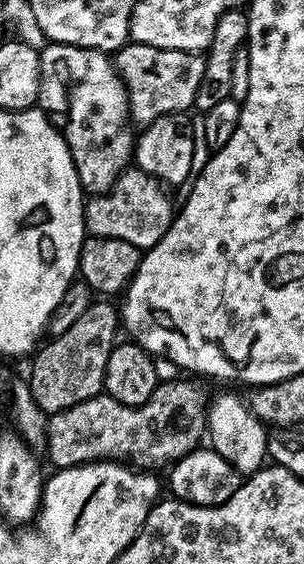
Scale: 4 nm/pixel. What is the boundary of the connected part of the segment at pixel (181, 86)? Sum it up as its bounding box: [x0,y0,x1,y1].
[112,41,206,128]

